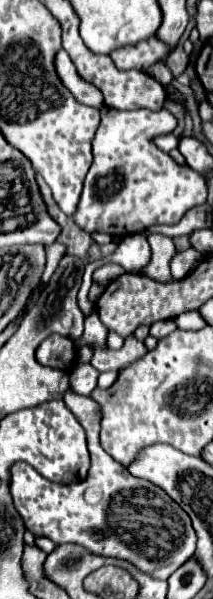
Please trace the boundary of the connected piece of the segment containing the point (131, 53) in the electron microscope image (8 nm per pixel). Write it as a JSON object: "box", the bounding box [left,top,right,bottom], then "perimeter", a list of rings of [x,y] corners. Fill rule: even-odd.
{"box":[111,36,167,72],"perimeter":[[[155,36],[143,40],[135,46],[125,46],[123,50],[113,50],[111,60],[119,70],[143,70],[147,72],[159,58],[167,54],[167,46]]]}

